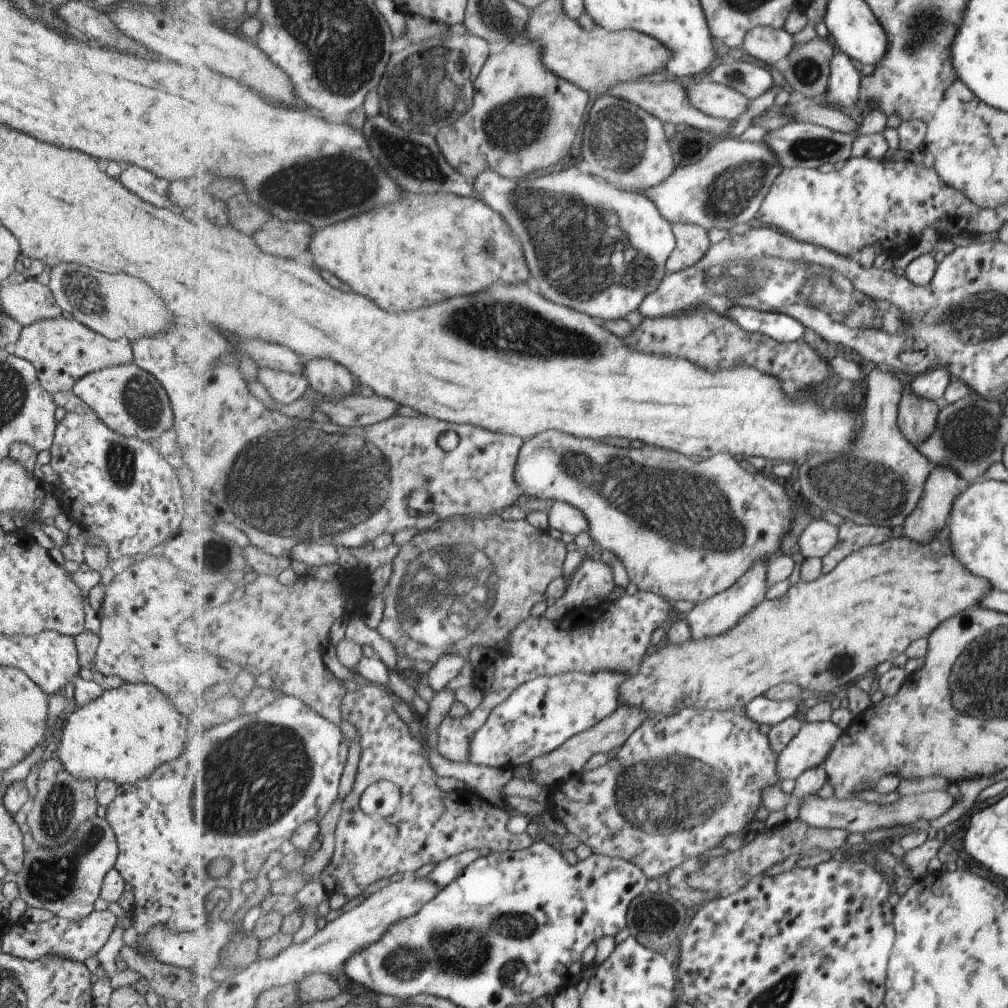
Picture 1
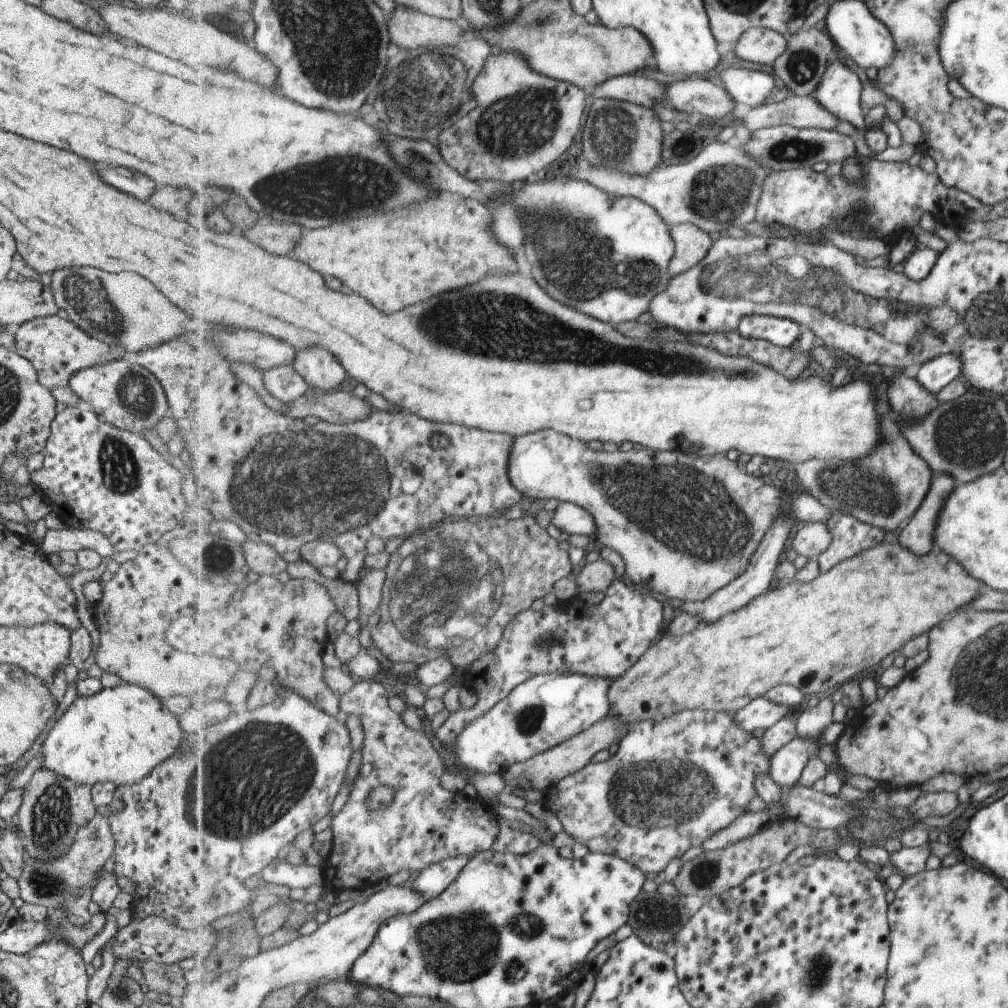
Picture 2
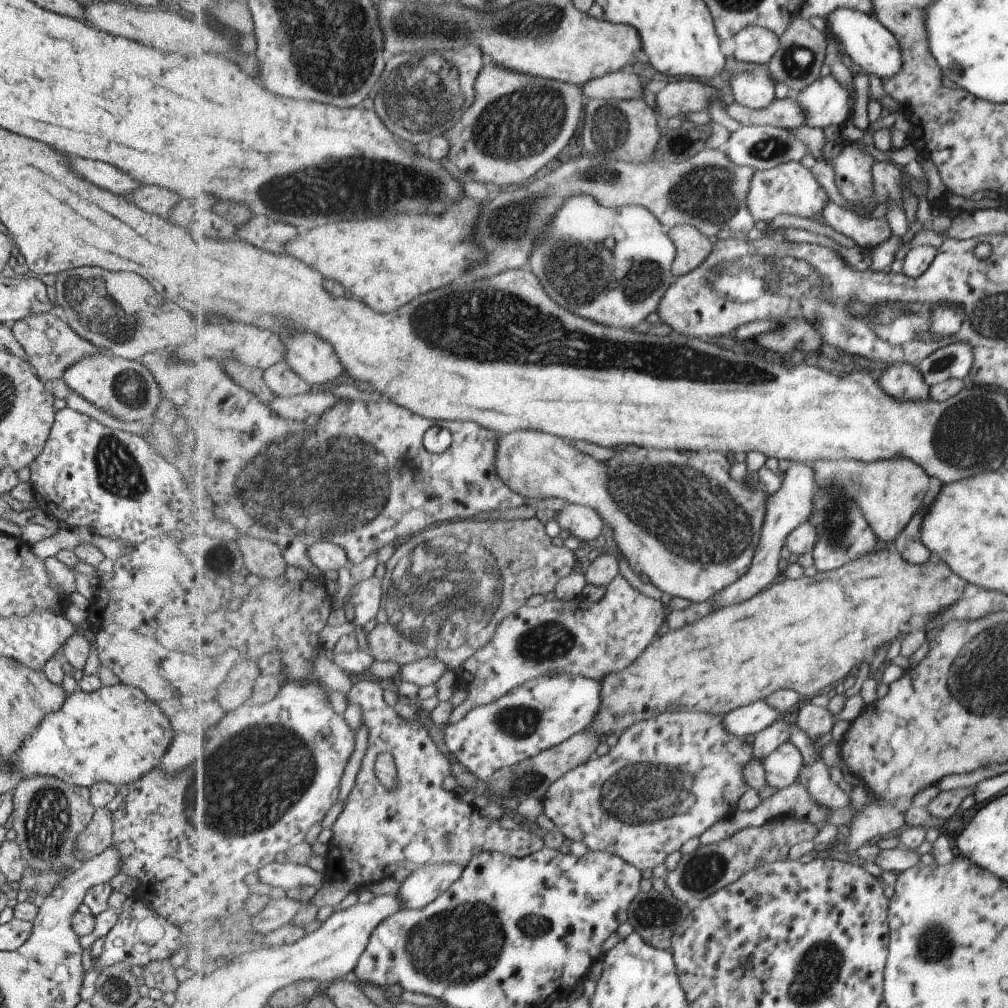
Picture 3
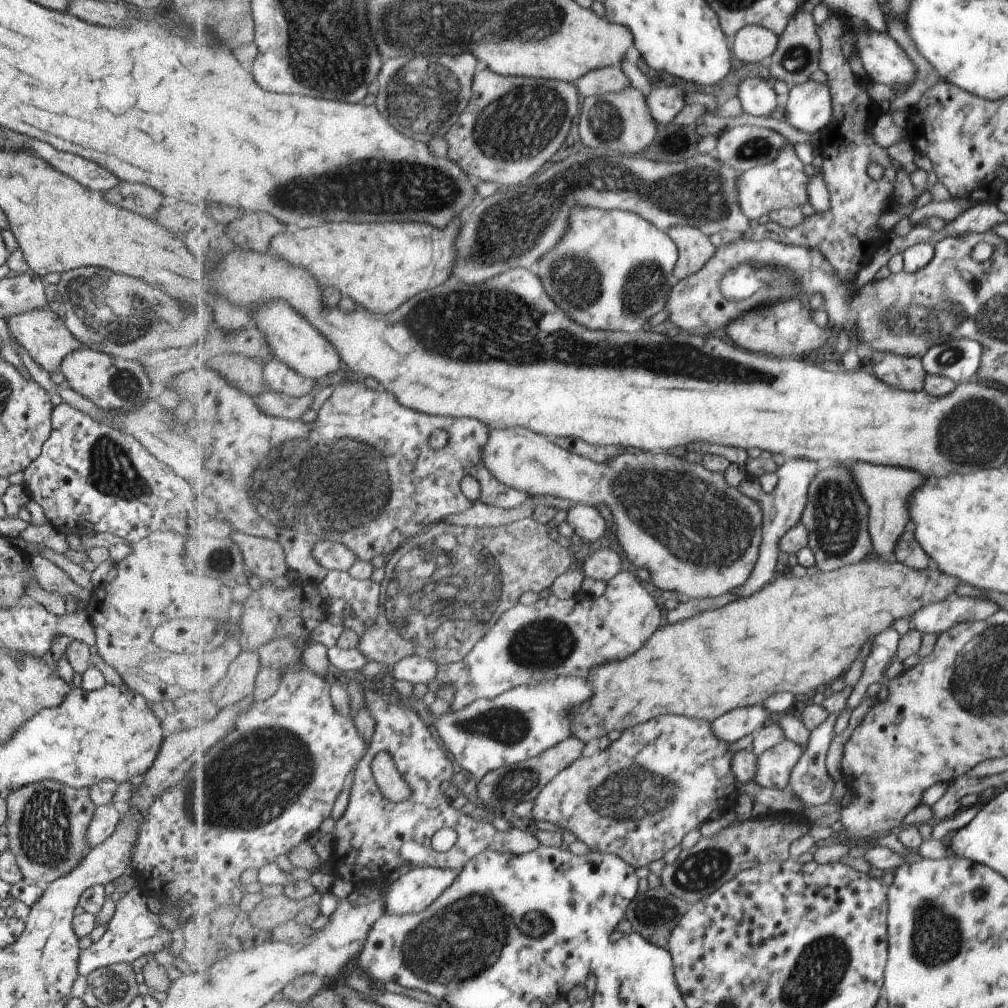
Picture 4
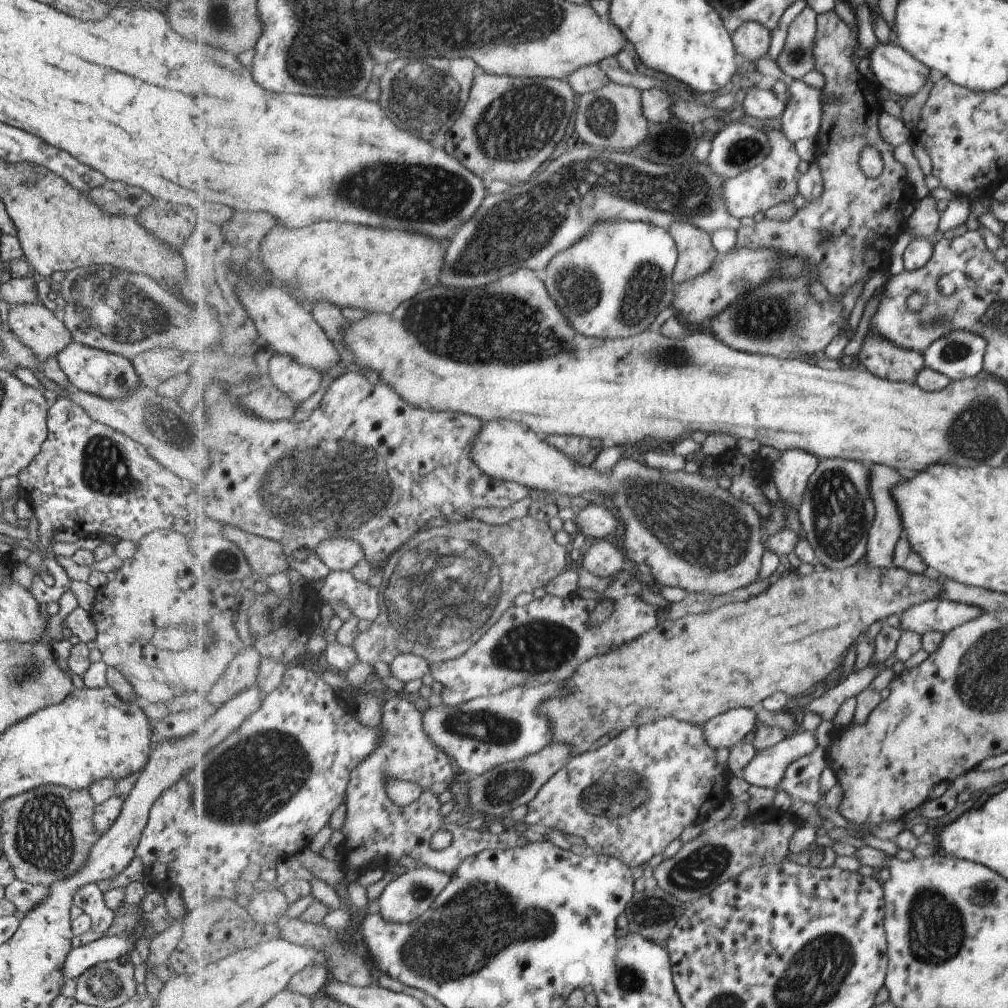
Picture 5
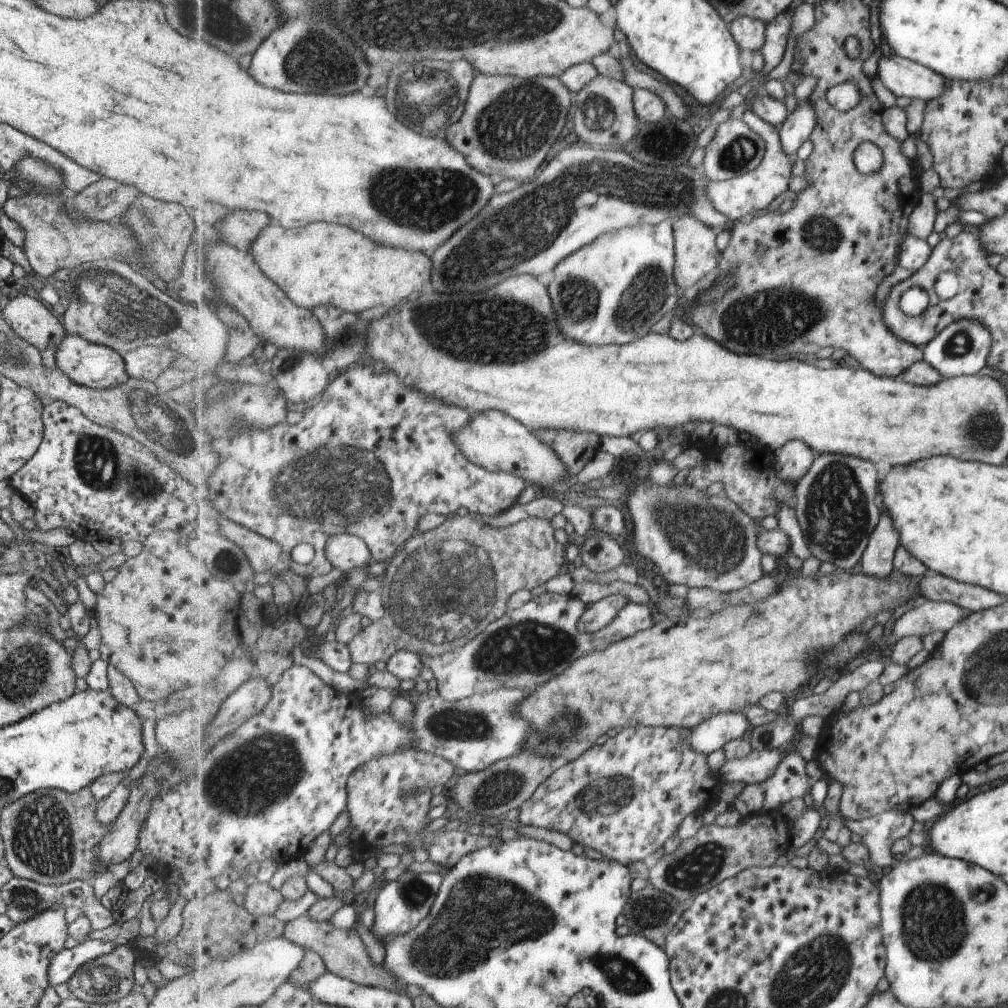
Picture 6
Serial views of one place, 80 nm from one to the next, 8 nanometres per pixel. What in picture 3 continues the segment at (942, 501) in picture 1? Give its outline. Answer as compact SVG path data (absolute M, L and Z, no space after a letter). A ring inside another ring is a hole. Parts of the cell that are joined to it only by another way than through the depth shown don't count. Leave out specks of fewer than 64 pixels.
M919 508L892 544L897 553L903 554L903 558L907 558L907 562L913 564L921 564L932 559L931 553L922 545L920 539L920 524L925 513L925 508Z

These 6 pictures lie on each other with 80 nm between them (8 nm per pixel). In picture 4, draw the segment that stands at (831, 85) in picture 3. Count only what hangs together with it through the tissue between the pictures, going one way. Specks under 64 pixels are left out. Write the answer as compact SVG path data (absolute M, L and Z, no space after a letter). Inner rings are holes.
M807 81L794 86L787 96L787 123L806 133L822 133L834 120L834 94L828 81Z

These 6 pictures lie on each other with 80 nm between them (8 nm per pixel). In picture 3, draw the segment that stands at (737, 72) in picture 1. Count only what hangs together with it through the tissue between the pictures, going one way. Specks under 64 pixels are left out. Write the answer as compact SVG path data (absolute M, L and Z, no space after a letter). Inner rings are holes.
M743 71L735 73L729 80L734 99L743 109L769 106L775 100L776 81L764 74Z

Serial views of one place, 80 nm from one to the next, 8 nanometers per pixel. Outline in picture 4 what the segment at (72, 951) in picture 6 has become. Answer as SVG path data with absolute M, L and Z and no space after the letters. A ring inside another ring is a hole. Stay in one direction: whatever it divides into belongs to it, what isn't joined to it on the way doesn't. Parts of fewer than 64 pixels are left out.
M135 887L114 903L114 912L106 931L95 943L78 954L78 975L88 975L95 969L113 964L129 963L145 954L155 954L171 944L172 934L160 925L158 915L148 910L141 892Z

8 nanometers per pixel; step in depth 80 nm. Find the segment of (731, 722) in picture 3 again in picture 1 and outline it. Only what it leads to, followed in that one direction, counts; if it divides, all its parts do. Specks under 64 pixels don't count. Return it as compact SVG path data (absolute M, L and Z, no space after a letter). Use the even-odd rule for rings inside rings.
M759 696L755 702L745 706L748 715L759 724L779 724L793 717L797 712L797 699L775 700L768 696Z

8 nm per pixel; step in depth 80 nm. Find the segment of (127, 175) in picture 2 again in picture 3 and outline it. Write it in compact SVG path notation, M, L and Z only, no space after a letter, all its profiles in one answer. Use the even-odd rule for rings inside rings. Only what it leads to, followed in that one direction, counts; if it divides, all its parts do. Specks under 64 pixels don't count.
M71 158L71 164L73 164L73 170L79 172L87 182L91 182L99 188L105 188L113 194L129 194L139 186L127 174L121 174L119 170L115 170L115 166L107 166L103 162Z

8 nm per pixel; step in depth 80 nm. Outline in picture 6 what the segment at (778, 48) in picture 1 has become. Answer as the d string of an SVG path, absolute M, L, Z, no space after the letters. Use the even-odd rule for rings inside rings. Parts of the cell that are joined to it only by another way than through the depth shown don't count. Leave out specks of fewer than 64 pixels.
M739 17L729 27L741 50L757 52L766 45L766 25L762 20L753 17Z

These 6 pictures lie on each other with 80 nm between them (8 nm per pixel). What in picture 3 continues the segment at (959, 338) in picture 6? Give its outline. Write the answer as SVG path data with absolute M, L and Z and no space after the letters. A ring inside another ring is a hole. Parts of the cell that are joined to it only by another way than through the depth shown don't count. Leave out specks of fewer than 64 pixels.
M951 343L934 350L918 362L918 370L928 386L968 376L972 363L972 348L967 343Z

